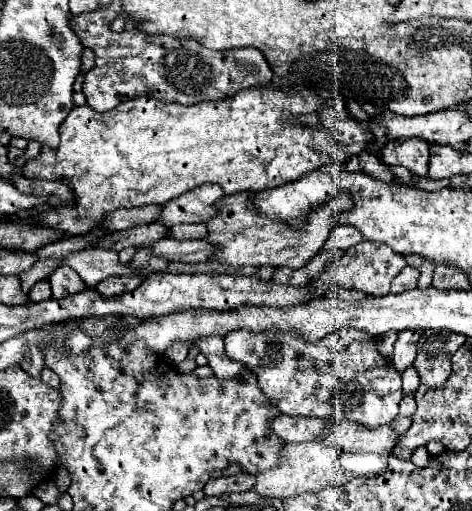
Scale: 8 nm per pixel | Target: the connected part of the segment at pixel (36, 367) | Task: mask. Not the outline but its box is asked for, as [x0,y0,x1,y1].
[21,348,43,376]

